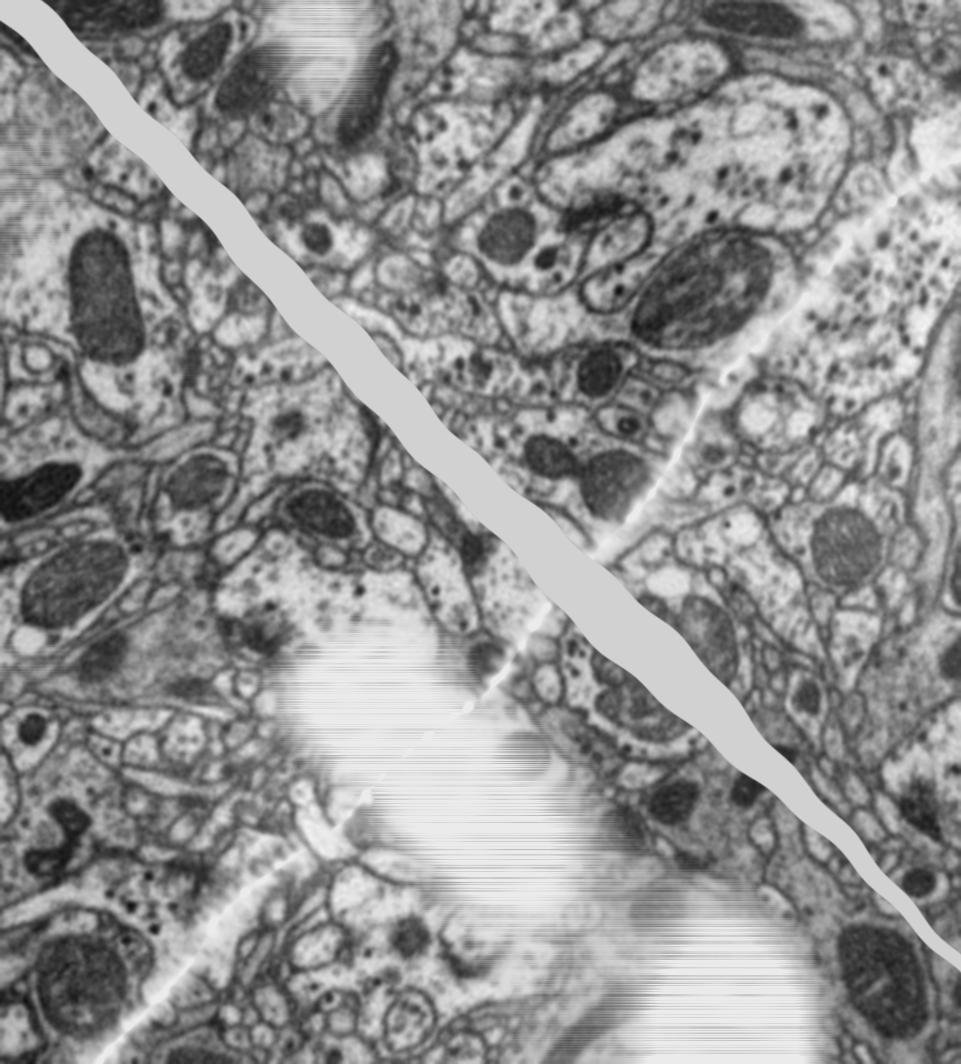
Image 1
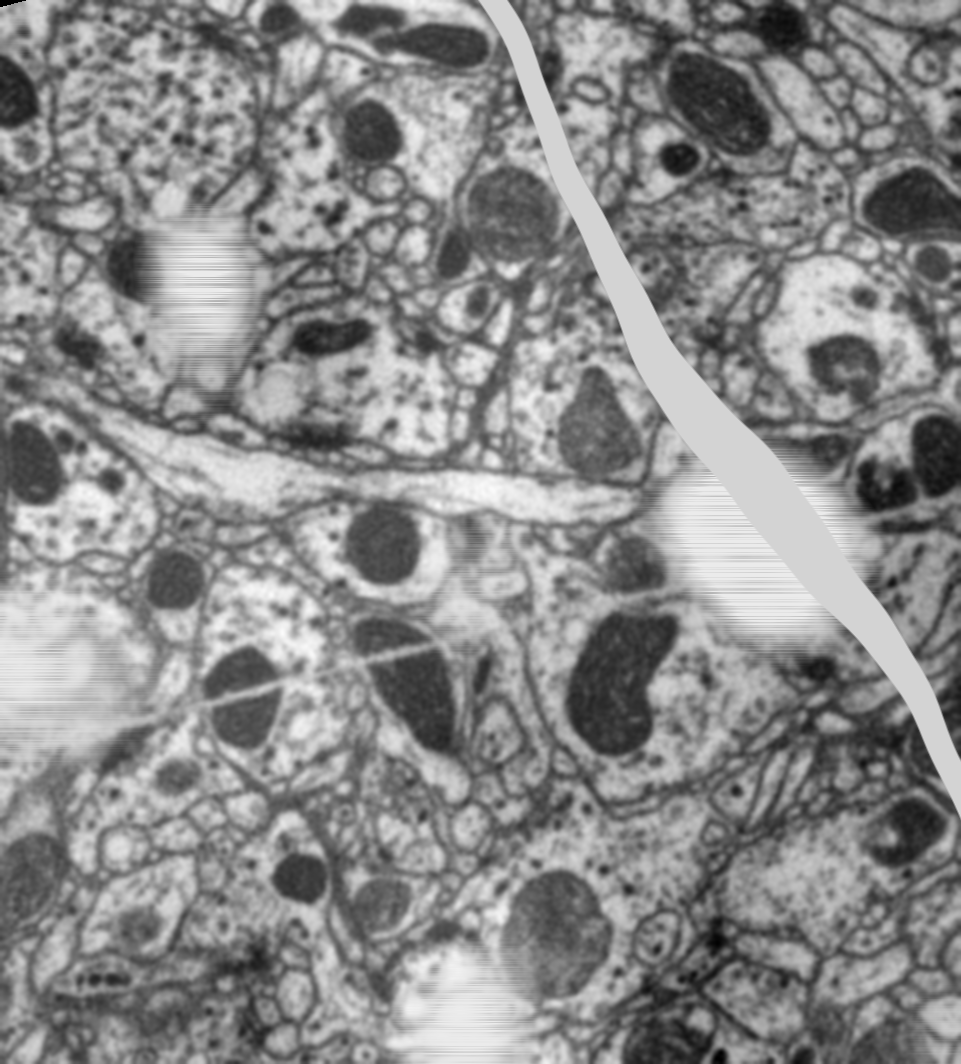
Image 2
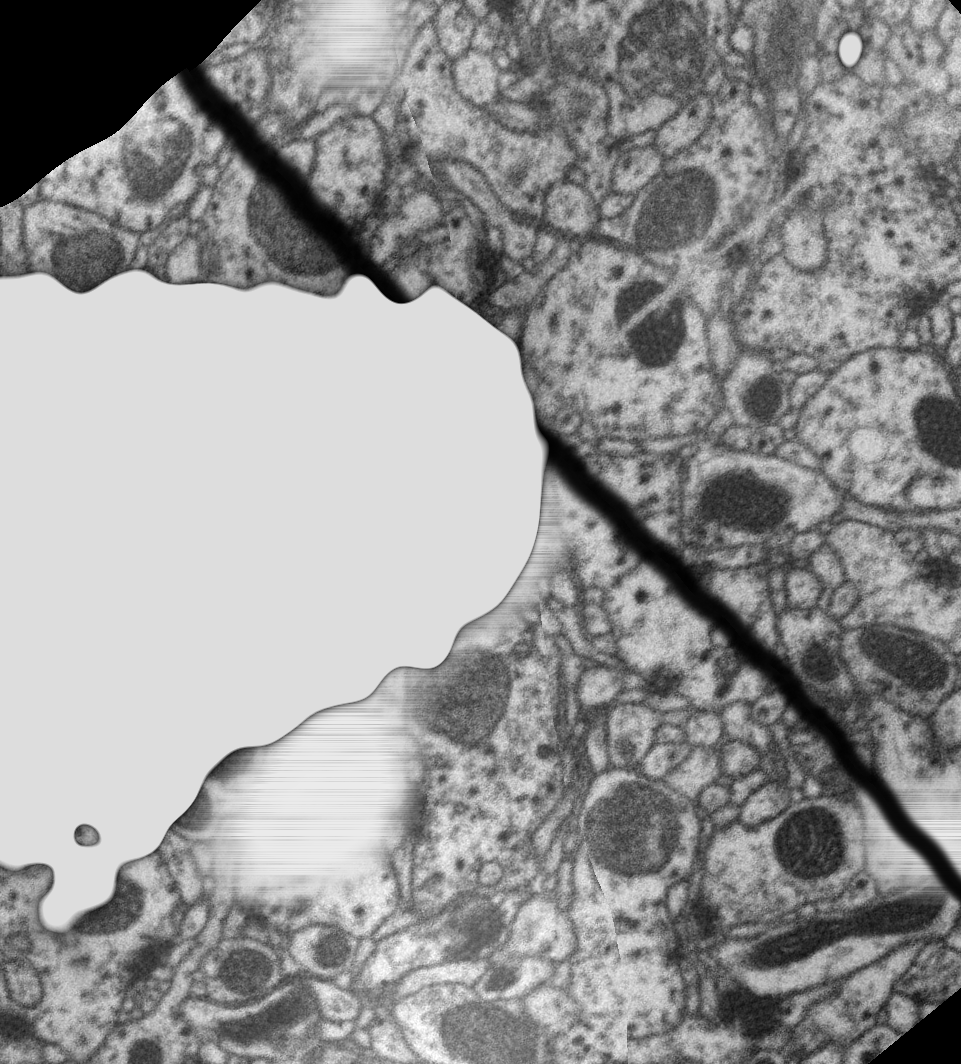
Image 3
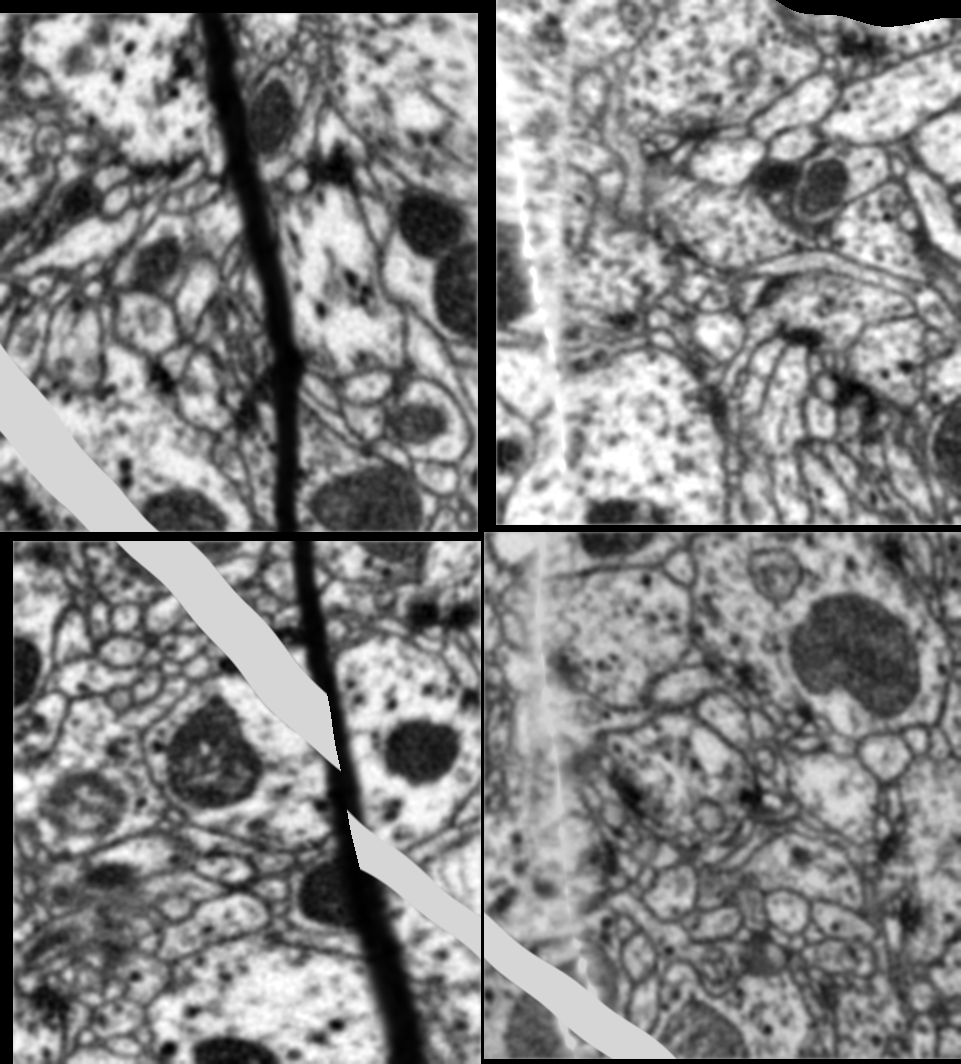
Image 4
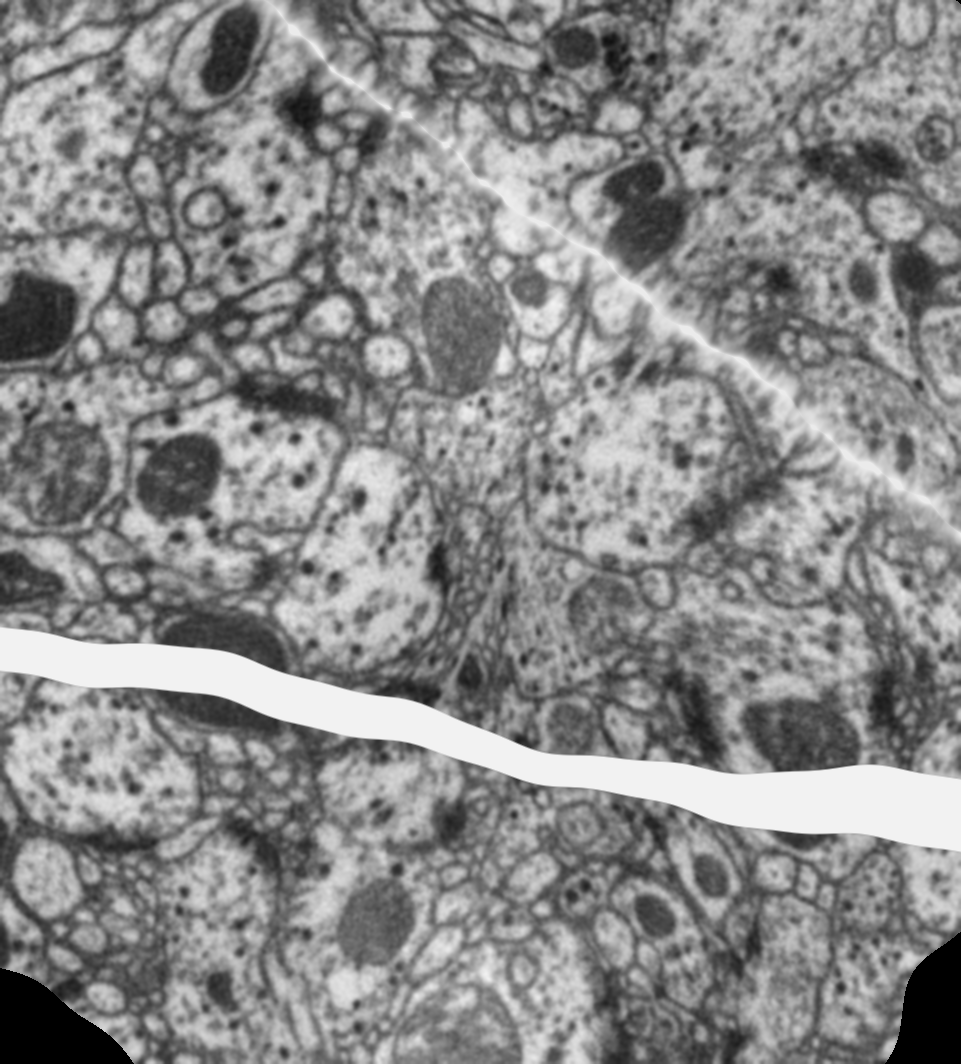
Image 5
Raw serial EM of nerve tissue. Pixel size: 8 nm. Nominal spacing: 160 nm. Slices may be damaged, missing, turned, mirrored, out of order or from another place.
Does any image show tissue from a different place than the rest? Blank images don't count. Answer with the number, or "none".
1

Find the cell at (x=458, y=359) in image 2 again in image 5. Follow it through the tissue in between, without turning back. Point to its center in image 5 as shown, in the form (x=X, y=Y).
(x=385, y=355)

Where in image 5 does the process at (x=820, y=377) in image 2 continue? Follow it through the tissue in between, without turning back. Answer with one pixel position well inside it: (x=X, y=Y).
(x=530, y=182)

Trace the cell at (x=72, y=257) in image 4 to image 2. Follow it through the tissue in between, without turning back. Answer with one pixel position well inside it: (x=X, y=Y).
(x=816, y=120)

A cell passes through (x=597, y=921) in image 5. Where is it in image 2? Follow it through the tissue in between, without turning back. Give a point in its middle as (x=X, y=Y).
(x=294, y=998)

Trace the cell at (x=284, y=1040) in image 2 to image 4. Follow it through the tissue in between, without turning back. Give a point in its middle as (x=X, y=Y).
(x=837, y=922)

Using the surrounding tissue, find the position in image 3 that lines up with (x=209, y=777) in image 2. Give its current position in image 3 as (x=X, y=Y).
(x=644, y=217)

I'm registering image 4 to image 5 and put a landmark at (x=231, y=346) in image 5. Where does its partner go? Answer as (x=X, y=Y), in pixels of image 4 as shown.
(x=179, y=640)

